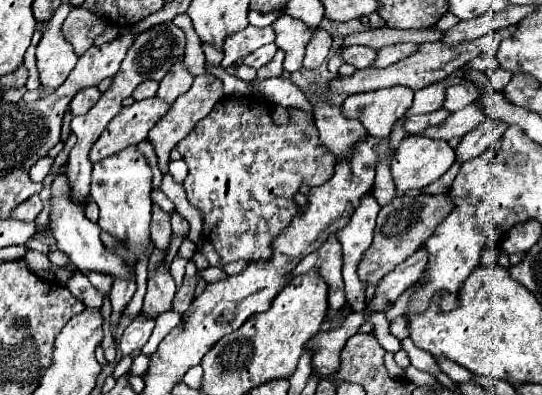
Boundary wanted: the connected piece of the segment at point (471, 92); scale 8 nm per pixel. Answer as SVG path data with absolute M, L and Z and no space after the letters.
M465 82L465 84L455 84L447 90L445 96L445 104L443 108L447 108L449 112L455 112L471 102L475 102L479 98L479 88L473 82Z

